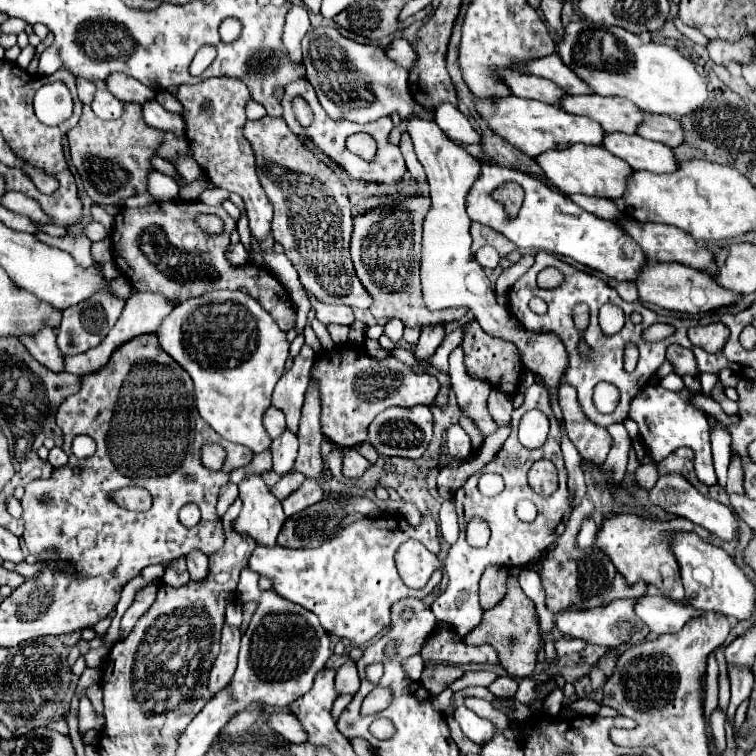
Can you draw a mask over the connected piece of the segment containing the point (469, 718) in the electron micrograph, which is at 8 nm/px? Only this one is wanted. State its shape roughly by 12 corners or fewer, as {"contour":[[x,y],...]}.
{"contour":[[465,705],[457,707],[455,721],[475,743],[493,737],[493,725]]}

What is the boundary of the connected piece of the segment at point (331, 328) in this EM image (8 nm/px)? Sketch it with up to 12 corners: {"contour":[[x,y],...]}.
{"contour":[[331,324],[327,328],[336,345],[348,341],[348,326]]}

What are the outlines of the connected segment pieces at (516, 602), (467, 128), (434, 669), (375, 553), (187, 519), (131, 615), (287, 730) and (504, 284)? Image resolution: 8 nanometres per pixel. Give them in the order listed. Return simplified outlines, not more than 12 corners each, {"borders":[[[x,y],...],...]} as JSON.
{"borders":[[[509,575],[507,595],[463,641],[493,645],[501,667],[529,677],[541,645],[535,605]],[[439,105],[435,121],[449,139],[479,143],[457,107]],[[437,663],[425,667],[419,683],[439,695],[465,671]],[[365,517],[317,549],[257,545],[249,569],[361,647],[409,589],[407,539],[441,553],[439,525]],[[187,503],[179,511],[185,527],[197,525],[201,519],[197,505]],[[153,585],[137,593],[121,619],[121,637],[129,635],[135,621],[155,601]],[[277,711],[267,719],[271,731],[287,741],[305,743],[307,735],[299,721]],[[524,255],[503,271],[496,282],[495,293],[506,295],[515,281],[534,262]]]}

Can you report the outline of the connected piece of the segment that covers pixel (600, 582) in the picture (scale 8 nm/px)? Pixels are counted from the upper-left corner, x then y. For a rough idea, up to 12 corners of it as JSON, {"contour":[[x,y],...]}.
{"contour":[[583,515],[543,555],[551,613],[643,597],[595,545],[579,549]]}

